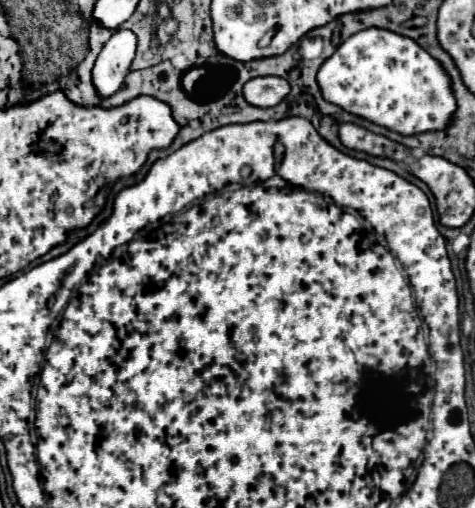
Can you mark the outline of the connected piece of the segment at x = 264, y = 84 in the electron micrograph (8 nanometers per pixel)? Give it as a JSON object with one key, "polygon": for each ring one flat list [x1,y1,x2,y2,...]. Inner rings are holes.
{"polygon":[[256,77,244,85,244,99,254,107,274,107,290,91,290,85,282,77]]}

